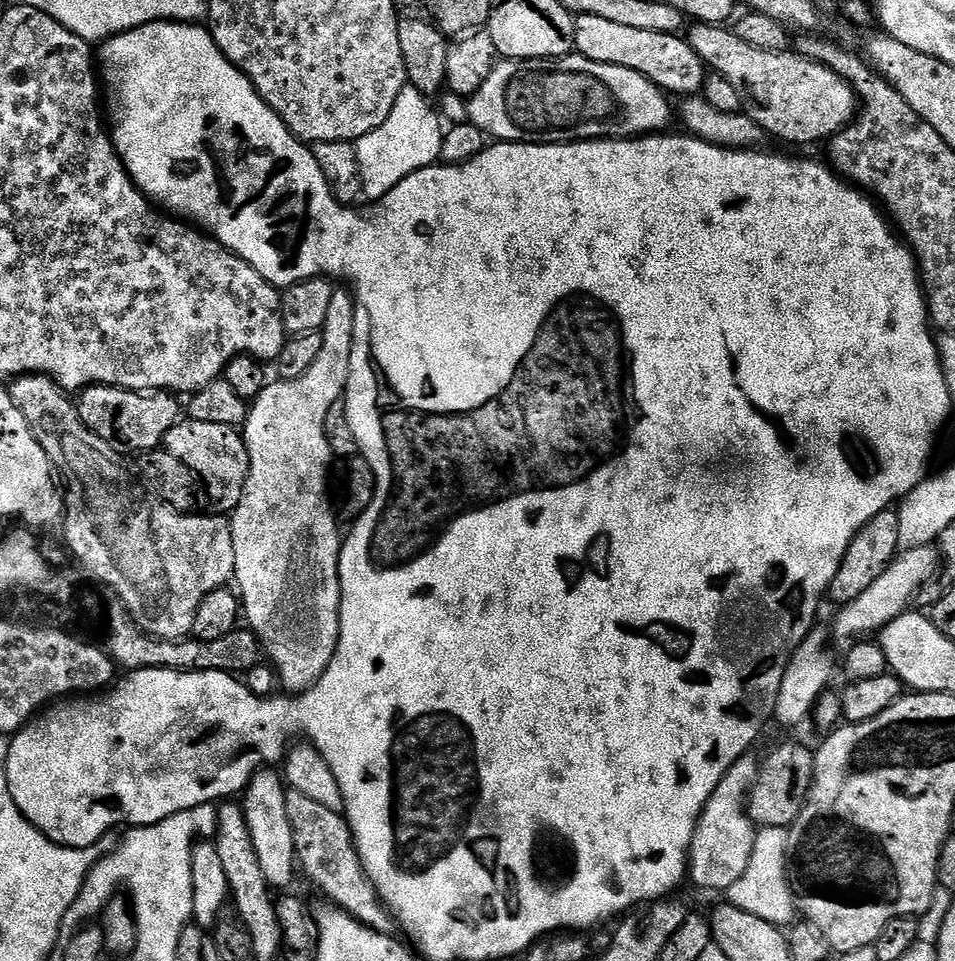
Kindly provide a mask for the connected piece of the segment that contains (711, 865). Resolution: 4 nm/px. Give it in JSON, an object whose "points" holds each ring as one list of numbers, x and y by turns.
{"points":[[752,754,745,756,718,782,716,789,710,794,704,812,696,823,692,844,688,847,687,875,700,888,713,888,720,892,731,890,734,882,746,872,750,862,750,854,754,850,754,842,758,831,757,825,748,816,748,792,760,773,757,757]]}

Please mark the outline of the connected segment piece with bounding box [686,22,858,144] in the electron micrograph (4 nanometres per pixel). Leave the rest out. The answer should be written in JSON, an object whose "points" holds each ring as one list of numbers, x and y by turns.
{"points":[[699,22,691,26,693,28,689,27,686,32,689,46,712,72,722,74,726,82,734,85,734,90,738,90,738,94,744,99,743,111,747,112,750,118,754,118,754,122,758,122,758,126,762,126,762,130,769,137,777,136,788,144,816,144,819,140,828,142,856,119,858,111,856,91,842,77,834,74,834,70,822,66,816,60,811,60,809,56,800,55,796,50,786,52,758,50,742,42,742,38,738,38,738,34,728,26]]}

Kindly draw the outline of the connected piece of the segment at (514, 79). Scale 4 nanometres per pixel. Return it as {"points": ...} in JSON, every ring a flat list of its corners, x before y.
{"points":[[573,54,559,60,505,60,501,59,495,70,482,82,482,86,467,101,468,116,471,123,478,125,485,136,496,142,510,144,579,144,581,140,630,140,642,136,660,134,671,120,674,120,674,108,668,105,669,97,663,88,660,88,652,80,647,80,642,74,634,70,626,70,626,66,610,66,602,62,587,60,585,56]]}

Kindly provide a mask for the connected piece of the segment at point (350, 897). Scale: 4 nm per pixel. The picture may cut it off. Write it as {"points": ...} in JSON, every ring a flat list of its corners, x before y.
{"points":[[289,791,285,798,286,818,290,820,290,830,294,832,294,846,296,847,296,858,299,871,325,896,329,905,339,908,343,912,349,912,353,918,362,922,365,927,383,934,391,933,394,928,392,915,387,908,380,903,380,897,372,890,368,878,364,874,364,867,360,864,360,855,356,852,356,844,352,841,352,832,348,829,348,822,340,812,326,810,319,802,313,802,306,798,306,794,298,794]]}

